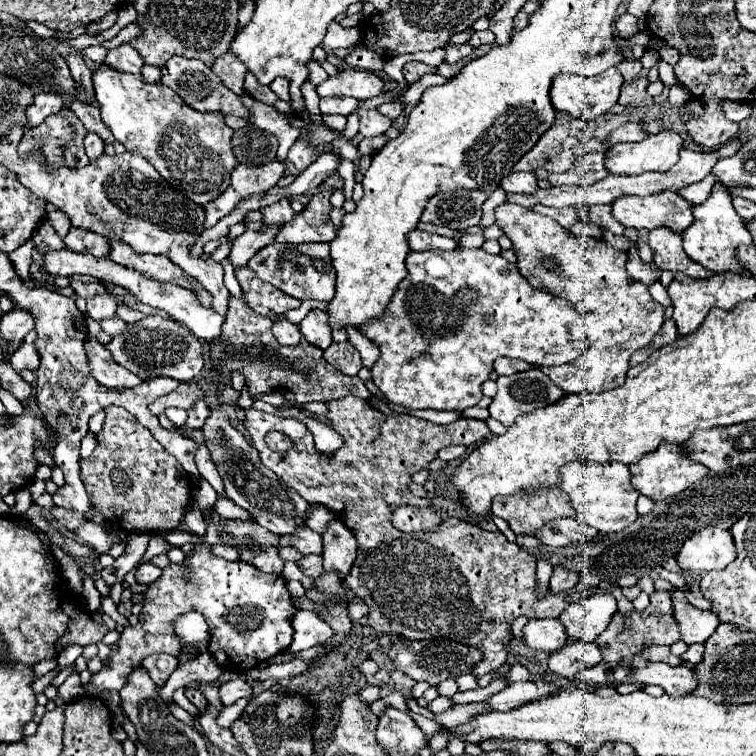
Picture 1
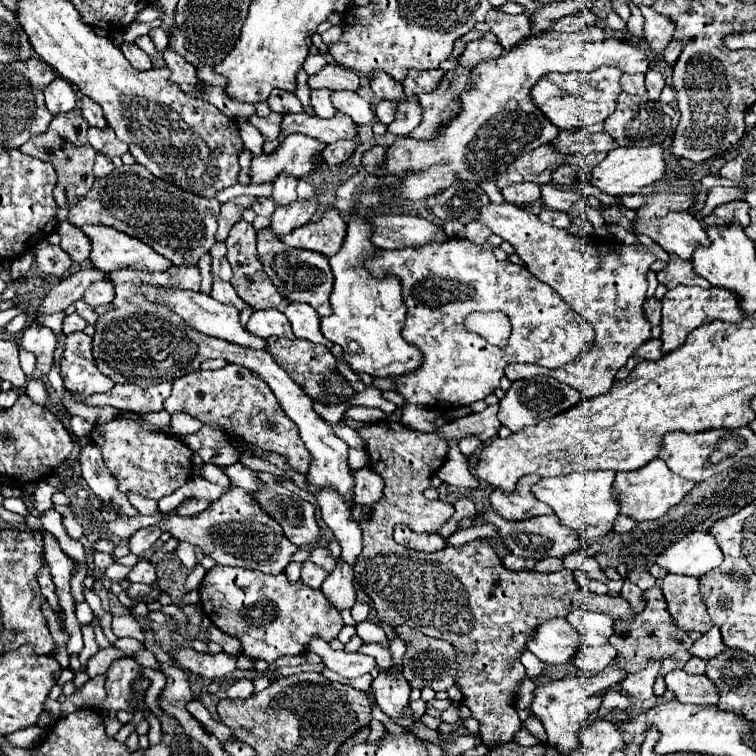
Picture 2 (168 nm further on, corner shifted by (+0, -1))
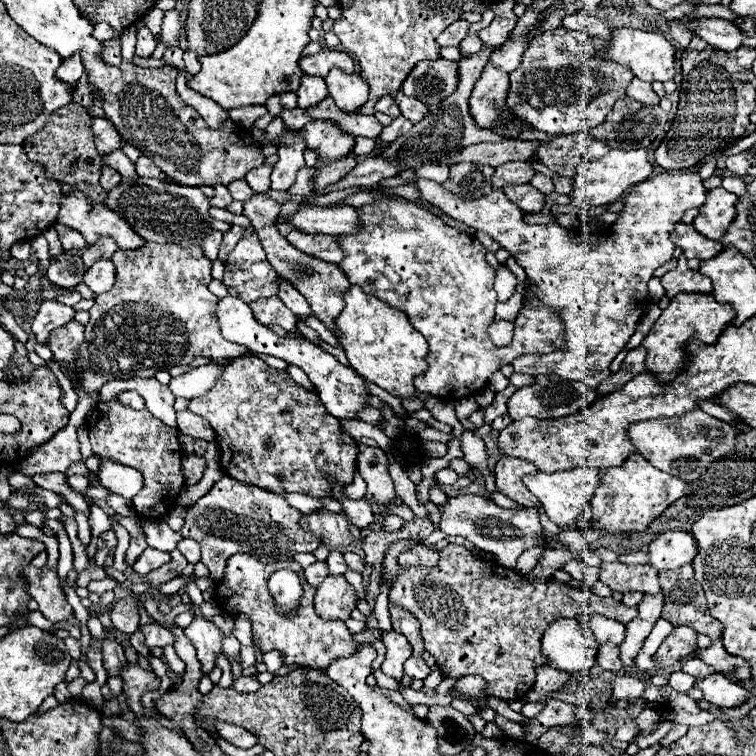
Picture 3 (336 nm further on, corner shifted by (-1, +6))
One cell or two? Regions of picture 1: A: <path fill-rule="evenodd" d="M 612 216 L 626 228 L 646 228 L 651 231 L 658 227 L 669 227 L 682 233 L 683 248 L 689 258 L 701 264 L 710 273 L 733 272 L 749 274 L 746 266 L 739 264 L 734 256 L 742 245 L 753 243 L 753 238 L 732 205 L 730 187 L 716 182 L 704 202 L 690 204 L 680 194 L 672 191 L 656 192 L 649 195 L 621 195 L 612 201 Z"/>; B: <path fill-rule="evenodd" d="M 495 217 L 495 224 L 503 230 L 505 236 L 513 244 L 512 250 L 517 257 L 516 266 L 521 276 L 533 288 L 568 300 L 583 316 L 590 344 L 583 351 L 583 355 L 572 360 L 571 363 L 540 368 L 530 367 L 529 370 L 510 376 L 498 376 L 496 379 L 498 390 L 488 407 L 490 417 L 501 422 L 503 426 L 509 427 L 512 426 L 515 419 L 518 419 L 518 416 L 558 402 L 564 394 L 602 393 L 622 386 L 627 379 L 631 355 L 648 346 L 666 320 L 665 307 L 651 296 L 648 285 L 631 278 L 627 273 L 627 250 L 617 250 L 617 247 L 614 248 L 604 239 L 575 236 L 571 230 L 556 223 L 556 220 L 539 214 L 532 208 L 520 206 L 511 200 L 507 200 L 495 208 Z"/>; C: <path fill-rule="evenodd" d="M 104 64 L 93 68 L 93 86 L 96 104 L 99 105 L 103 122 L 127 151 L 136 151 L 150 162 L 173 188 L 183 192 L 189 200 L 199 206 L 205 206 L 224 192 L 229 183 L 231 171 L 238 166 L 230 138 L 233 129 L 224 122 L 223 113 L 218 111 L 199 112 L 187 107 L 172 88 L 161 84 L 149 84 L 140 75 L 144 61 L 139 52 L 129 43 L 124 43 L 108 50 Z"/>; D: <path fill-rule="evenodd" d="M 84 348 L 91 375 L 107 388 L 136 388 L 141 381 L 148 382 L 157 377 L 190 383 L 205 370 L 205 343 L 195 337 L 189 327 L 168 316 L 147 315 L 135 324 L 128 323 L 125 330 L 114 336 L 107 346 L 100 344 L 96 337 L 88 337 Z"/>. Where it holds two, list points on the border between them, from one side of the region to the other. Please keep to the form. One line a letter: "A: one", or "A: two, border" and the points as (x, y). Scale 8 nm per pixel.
A: two, border (692, 205), (690, 208), (693, 218), (692, 222), (681, 232)
B: two, border (538, 368), (551, 380), (564, 393)
C: two, border (103, 64), (108, 64), (119, 71), (139, 74)
D: two, border (106, 346), (105, 348), (110, 352), (112, 358), (132, 371), (140, 381)

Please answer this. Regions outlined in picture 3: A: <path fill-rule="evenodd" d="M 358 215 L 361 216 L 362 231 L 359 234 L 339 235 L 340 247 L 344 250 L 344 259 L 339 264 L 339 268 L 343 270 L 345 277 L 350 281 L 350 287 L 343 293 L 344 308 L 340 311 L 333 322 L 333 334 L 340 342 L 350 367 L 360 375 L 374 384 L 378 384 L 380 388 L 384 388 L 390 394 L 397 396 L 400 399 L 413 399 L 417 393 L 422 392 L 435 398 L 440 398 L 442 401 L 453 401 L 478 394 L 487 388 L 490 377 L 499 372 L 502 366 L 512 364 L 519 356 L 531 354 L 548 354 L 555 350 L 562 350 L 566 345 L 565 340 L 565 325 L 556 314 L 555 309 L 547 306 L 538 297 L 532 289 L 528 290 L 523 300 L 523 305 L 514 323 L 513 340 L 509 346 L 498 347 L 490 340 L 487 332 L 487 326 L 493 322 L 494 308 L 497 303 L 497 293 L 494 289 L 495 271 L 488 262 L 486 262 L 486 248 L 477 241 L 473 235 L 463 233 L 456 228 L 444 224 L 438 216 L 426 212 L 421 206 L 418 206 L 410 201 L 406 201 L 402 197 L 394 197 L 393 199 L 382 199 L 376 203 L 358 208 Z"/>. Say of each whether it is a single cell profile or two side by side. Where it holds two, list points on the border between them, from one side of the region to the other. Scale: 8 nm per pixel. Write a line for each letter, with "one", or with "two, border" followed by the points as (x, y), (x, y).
A: two, border (351, 284), (359, 285), (399, 309), (427, 342), (427, 369), (412, 380), (417, 392)

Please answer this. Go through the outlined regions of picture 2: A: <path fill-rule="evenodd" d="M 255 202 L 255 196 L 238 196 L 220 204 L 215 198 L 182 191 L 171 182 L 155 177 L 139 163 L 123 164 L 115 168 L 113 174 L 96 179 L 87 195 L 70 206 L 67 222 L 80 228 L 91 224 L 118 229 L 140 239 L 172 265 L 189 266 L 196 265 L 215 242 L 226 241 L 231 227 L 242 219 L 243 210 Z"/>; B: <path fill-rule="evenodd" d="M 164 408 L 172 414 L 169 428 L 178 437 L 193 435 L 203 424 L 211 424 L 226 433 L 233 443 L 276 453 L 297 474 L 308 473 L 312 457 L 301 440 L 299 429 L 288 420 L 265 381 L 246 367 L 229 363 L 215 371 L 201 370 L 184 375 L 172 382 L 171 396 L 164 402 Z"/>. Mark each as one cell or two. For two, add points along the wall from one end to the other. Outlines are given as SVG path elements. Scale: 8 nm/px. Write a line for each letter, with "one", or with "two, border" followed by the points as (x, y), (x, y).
A: two, border (220, 204), (217, 229), (215, 231), (216, 241)
B: two, border (172, 414), (182, 411), (194, 416), (202, 424)

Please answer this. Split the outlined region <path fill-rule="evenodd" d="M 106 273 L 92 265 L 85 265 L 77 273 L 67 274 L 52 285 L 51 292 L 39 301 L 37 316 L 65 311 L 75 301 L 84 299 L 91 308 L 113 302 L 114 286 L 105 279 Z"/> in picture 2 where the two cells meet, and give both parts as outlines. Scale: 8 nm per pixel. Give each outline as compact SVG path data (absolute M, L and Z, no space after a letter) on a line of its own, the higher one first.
M85 265L77 271L77 273L67 274L62 280L55 282L52 285L51 292L47 294L45 299L39 301L39 309L34 312L37 316L42 316L47 313L57 313L65 311L69 305L73 305L84 297L84 290L87 286L102 281L105 279L106 273L101 269L96 269L92 265Z
M103 279L87 286L82 297L91 308L96 308L98 305L103 306L113 302L114 286L111 281Z

